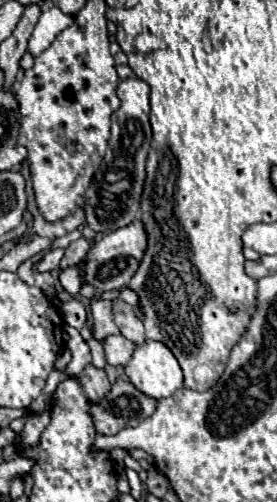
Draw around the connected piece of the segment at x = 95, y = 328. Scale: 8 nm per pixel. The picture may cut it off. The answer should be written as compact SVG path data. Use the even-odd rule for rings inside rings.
M96 294L90 300L90 326L92 326L92 338L104 340L110 334L120 334L112 320L112 300L102 300L100 294Z

